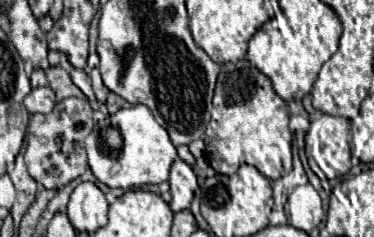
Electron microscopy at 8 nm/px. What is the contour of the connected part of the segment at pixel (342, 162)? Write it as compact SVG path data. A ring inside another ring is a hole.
M322 115L310 123L310 129L306 133L307 158L325 191L332 190L328 179L342 177L352 168L351 140L350 123L344 117Z

